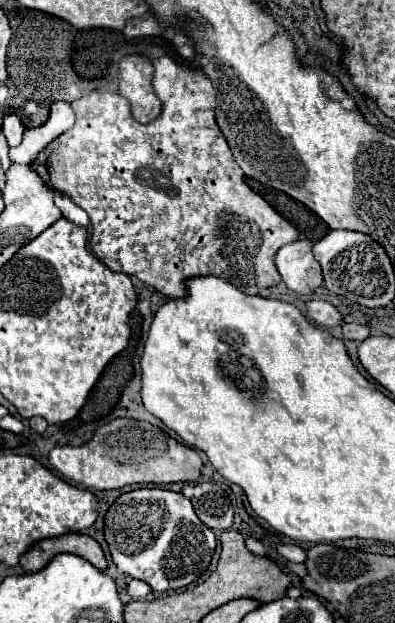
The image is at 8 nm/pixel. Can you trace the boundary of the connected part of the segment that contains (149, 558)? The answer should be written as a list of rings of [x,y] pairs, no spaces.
[[[138,488],[120,494],[104,518],[104,536],[120,572],[144,580],[156,592],[192,584],[208,568],[216,548],[216,536],[202,526],[192,502],[182,492],[162,488]]]

